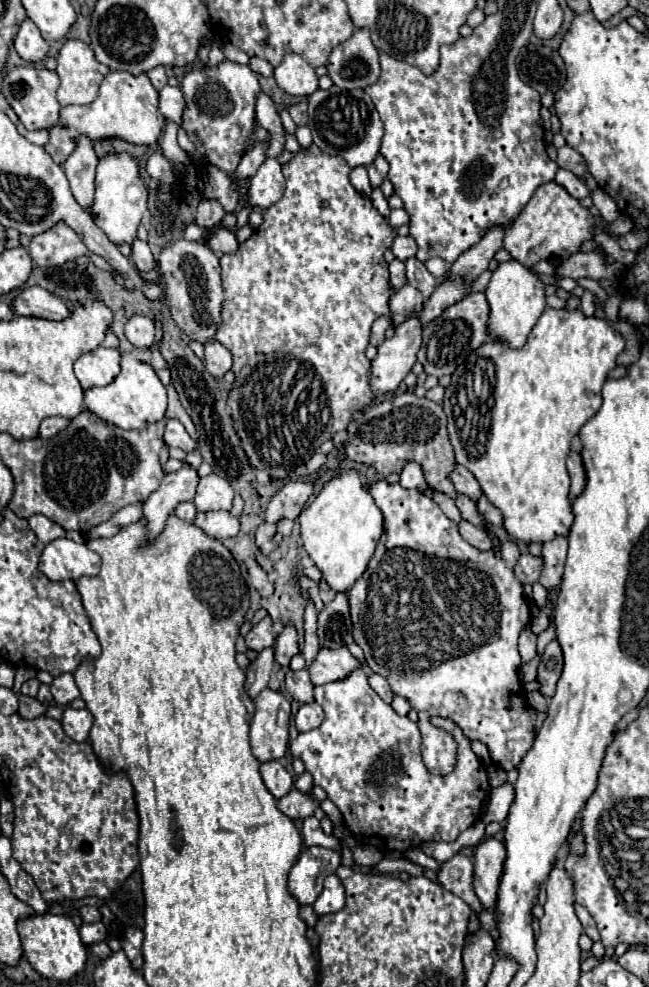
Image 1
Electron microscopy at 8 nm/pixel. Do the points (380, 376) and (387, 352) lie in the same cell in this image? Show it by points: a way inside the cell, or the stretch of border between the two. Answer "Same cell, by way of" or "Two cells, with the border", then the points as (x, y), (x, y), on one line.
Same cell, by way of (389, 364)

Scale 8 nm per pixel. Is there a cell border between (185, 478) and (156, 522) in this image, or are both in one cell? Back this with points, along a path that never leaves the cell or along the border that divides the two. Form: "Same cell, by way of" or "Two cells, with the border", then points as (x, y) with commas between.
Same cell, by way of (168, 498)

